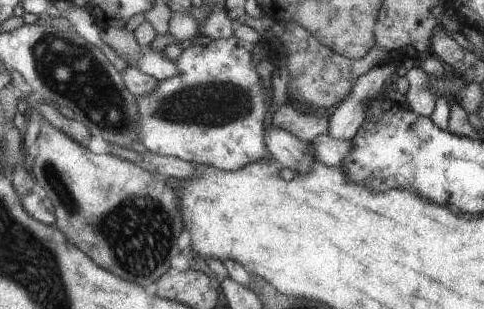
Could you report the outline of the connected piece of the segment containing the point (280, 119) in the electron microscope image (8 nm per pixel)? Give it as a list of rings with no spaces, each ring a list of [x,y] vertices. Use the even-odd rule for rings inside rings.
[[[285,104],[272,110],[271,125],[286,130],[306,144],[317,135],[324,134],[328,130],[328,122],[326,115],[323,117],[301,115]]]

